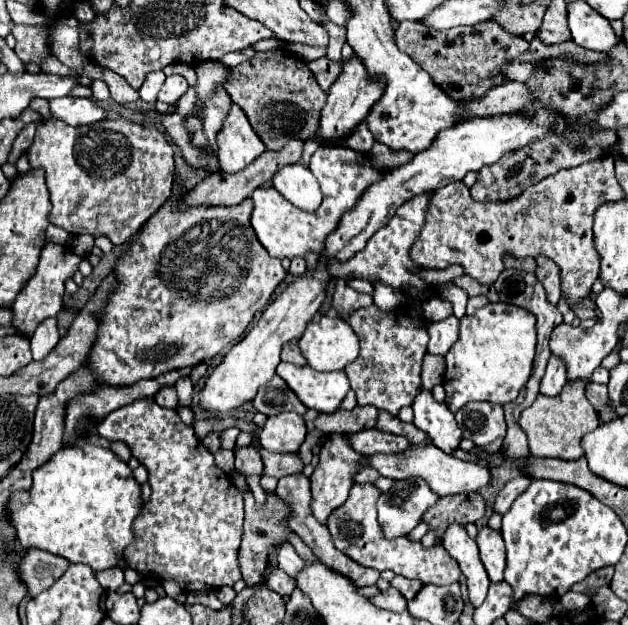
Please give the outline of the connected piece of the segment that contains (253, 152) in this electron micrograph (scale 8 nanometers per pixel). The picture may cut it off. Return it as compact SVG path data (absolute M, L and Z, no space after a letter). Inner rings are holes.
M232 105L224 127L218 133L218 159L222 169L228 173L242 171L264 151L266 147L250 127L244 111L238 105Z

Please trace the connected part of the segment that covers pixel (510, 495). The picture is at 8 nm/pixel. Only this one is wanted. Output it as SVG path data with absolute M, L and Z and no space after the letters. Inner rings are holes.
M516 477L516 479L512 479L510 483L506 483L506 487L504 487L504 489L500 491L500 495L496 497L494 511L504 515L504 513L512 507L512 503L516 501L516 497L518 497L520 493L524 493L532 481L534 481L532 477Z

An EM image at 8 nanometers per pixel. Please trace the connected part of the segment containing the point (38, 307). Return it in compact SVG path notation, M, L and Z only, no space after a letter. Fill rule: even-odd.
M48 241L42 247L42 255L38 261L36 273L24 283L24 287L20 289L20 293L12 305L12 311L14 311L12 325L18 327L18 331L22 335L32 337L32 333L40 321L44 321L46 317L56 317L56 313L62 309L62 303L64 303L62 301L64 283L66 283L66 279L70 279L78 271L80 261L82 261L82 257L76 255L68 245L58 245L58 243Z

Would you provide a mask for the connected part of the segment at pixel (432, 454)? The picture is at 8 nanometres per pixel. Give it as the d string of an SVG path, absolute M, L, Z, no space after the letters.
M410 447L396 455L372 455L368 459L370 467L378 469L382 477L392 479L406 479L406 477L424 477L432 491L436 491L440 497L452 495L452 493L470 493L480 491L482 487L488 487L492 483L490 469L482 467L478 463L468 463L462 459L456 459L436 447Z

